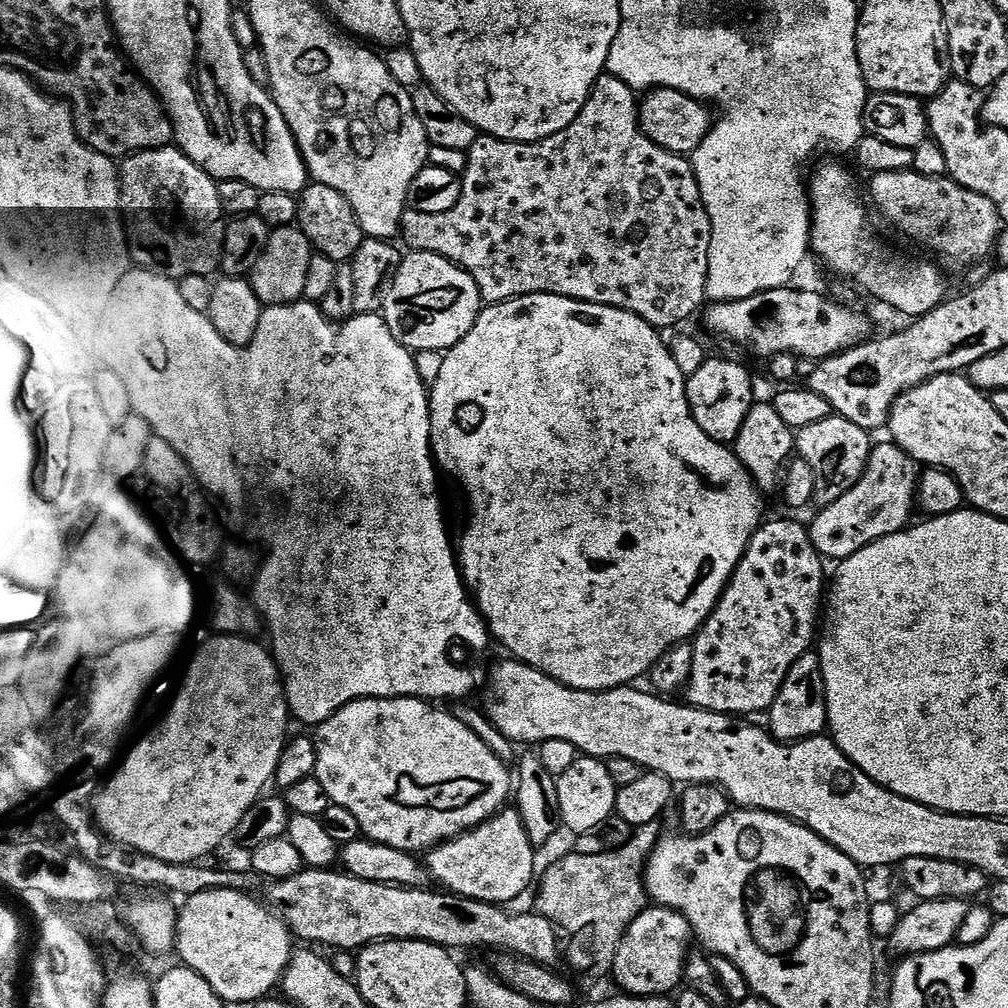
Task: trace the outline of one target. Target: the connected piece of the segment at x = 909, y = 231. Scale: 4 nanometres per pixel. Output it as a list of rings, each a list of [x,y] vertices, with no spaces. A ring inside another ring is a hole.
[[[915,170],[878,172],[871,177],[876,208],[920,248],[941,256],[952,268],[968,268],[993,255],[1002,221],[994,202],[974,190],[966,190],[948,176],[927,176]]]

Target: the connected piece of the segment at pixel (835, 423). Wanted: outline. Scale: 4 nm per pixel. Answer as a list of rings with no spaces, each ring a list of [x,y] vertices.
[[[835,414],[814,426],[799,429],[795,438],[799,459],[808,462],[810,470],[816,475],[814,500],[820,506],[835,503],[864,477],[874,447],[873,437],[866,429],[854,426],[854,422]]]

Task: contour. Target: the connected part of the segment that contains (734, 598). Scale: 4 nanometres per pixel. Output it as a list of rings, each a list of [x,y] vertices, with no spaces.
[[[776,520],[773,524],[765,523],[756,529],[752,536],[752,540],[748,543],[748,548],[744,551],[744,557],[740,559],[740,565],[736,568],[736,573],[732,575],[732,579],[728,582],[728,587],[724,590],[719,604],[708,617],[702,631],[695,637],[692,653],[694,654],[694,666],[692,667],[692,681],[686,689],[687,703],[694,708],[703,708],[705,712],[723,712],[733,718],[752,718],[755,712],[761,714],[767,713],[771,709],[772,704],[778,698],[778,694],[782,690],[782,686],[786,682],[786,678],[790,674],[792,667],[796,665],[798,660],[803,656],[809,655],[811,646],[818,636],[818,621],[822,616],[822,601],[826,596],[826,580],[824,584],[824,567],[826,561],[820,555],[820,551],[814,546],[809,529],[804,528],[800,524],[791,524],[788,520]]]

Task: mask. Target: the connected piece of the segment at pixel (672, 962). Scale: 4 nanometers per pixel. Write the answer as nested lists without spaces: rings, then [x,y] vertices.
[[[648,906],[636,920],[632,921],[628,932],[625,933],[620,949],[616,953],[611,975],[616,976],[617,986],[624,991],[621,993],[629,997],[668,998],[673,995],[672,991],[675,993],[685,983],[688,957],[693,948],[694,933],[686,917],[669,908]]]

